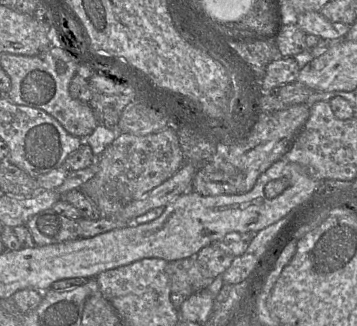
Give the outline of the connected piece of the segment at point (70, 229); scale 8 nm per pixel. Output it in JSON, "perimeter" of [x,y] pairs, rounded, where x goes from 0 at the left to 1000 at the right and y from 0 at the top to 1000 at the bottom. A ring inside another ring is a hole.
{"perimeter":[[[146,641],[98,656],[70,693],[87,712],[101,755],[162,748],[221,730],[216,678],[162,656]]]}

